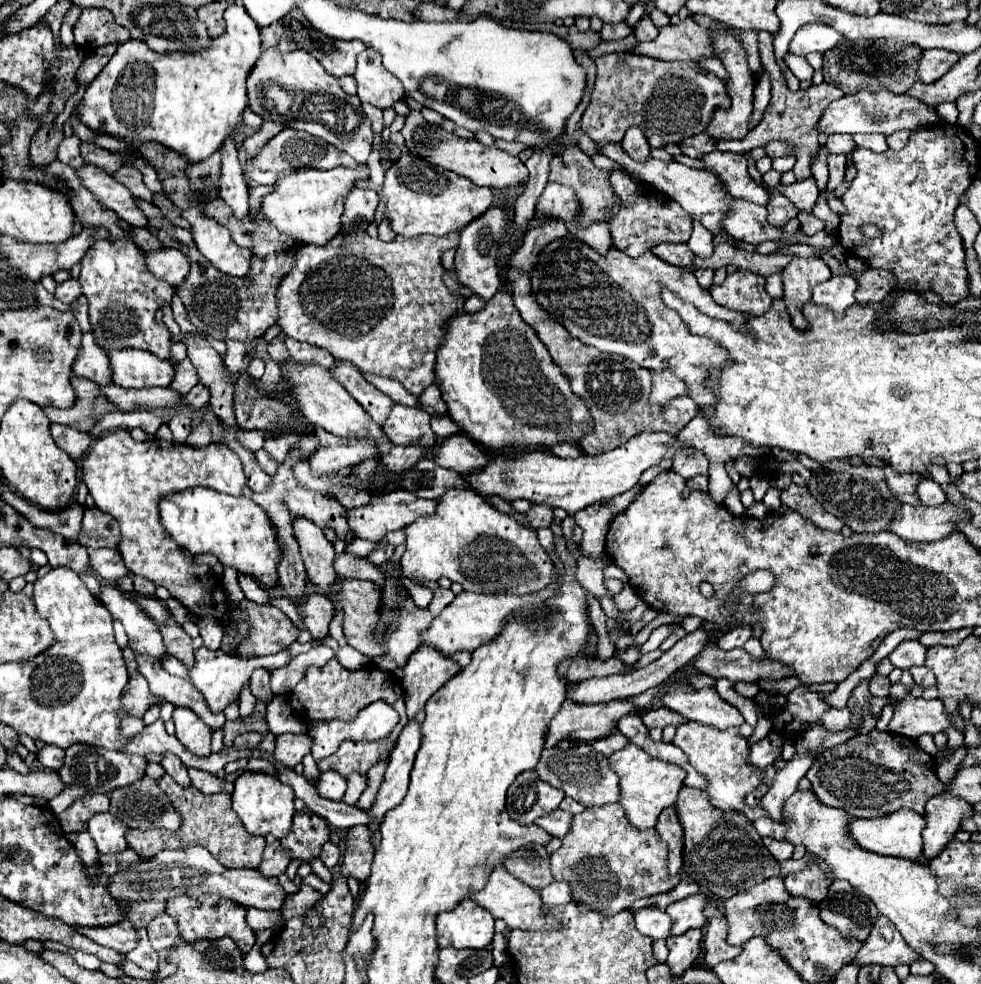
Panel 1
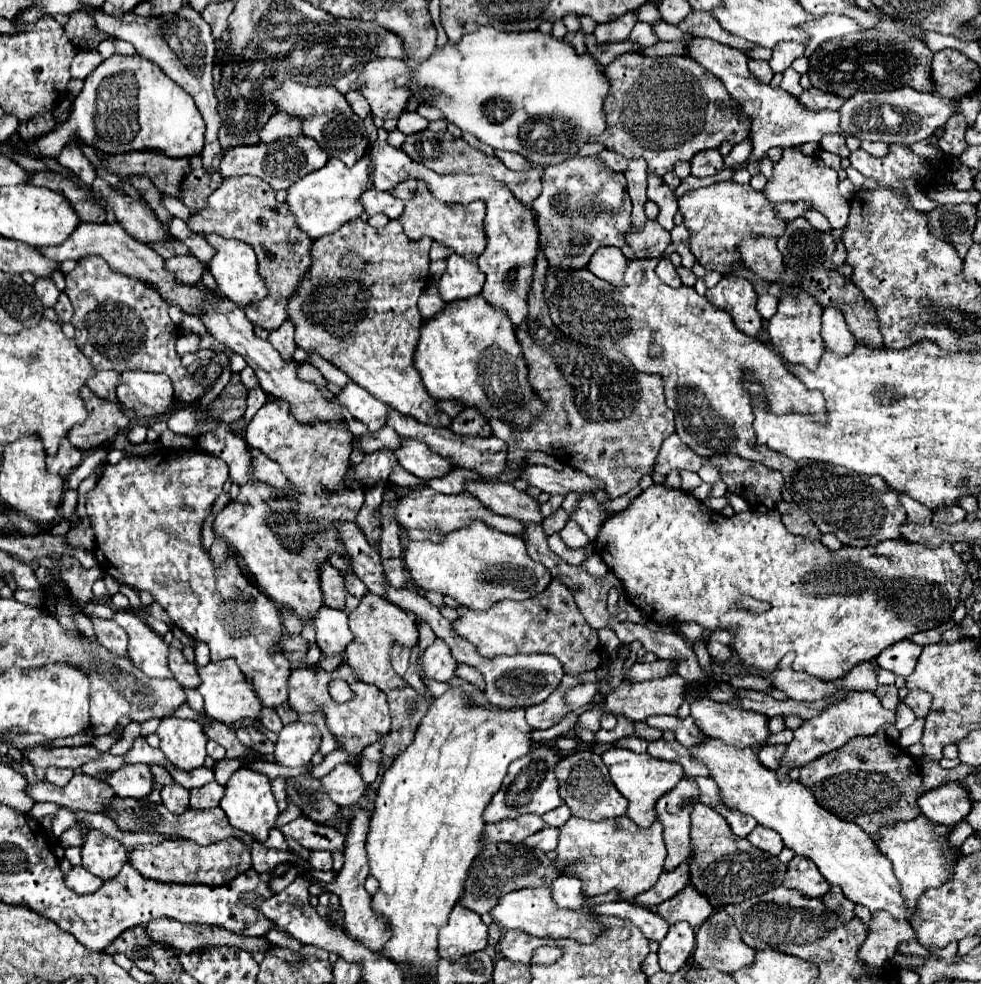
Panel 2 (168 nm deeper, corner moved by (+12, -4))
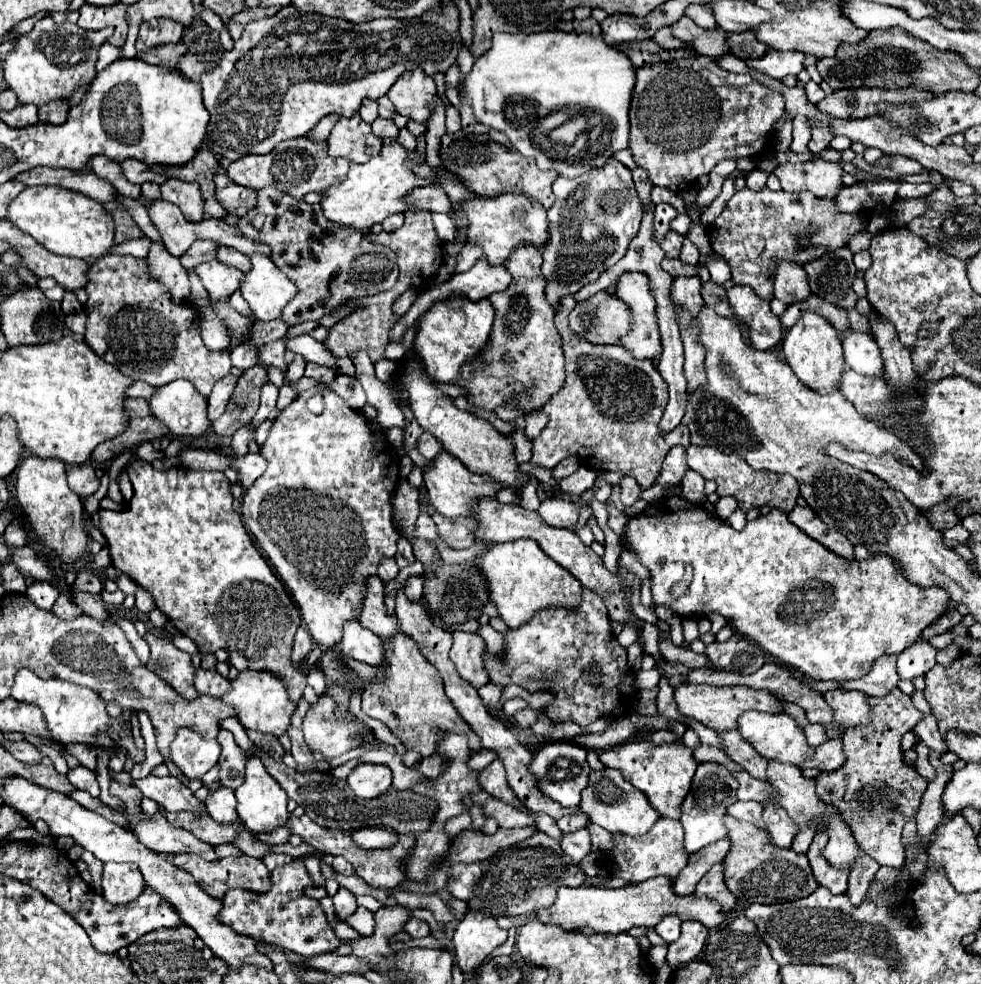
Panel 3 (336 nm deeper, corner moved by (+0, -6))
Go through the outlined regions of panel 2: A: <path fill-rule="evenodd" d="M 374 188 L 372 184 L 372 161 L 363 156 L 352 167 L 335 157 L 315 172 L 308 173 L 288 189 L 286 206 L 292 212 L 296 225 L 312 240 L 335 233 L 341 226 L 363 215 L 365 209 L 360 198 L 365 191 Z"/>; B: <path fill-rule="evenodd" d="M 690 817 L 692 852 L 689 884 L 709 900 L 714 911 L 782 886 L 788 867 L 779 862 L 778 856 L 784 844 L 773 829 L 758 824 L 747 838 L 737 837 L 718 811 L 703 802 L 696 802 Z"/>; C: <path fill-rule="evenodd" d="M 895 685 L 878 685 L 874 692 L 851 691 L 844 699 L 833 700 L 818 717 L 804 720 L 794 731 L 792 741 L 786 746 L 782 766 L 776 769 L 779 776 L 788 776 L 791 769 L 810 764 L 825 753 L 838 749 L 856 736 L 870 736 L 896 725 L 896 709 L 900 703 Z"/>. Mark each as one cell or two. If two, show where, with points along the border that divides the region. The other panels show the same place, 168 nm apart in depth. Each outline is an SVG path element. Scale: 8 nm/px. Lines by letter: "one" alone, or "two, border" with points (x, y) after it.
A: one
B: two, border (745, 838), (755, 847), (777, 856)
C: two, border (874, 692), (878, 700), (886, 708), (894, 711)

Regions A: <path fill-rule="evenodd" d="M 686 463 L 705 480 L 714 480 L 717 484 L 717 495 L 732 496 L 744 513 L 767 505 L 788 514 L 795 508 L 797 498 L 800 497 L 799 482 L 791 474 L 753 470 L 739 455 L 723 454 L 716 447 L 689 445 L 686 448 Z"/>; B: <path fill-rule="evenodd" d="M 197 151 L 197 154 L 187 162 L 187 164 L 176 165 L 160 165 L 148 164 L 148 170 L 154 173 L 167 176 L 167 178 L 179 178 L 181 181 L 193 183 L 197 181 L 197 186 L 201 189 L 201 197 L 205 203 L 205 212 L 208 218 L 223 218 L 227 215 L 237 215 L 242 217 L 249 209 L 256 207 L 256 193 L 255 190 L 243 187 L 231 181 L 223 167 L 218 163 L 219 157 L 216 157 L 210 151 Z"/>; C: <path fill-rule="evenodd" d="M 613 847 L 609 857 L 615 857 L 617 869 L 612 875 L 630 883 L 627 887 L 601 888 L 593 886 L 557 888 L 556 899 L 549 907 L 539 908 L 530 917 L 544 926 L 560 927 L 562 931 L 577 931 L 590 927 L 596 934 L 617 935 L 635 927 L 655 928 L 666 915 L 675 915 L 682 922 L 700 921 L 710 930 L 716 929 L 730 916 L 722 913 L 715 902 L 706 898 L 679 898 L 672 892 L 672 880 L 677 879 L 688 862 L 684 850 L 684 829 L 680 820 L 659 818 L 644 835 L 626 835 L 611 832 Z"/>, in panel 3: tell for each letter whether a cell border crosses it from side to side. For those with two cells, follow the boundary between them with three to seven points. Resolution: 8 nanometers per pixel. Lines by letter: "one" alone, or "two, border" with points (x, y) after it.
A: one
B: two, border (219, 165), (215, 168), (213, 174), (214, 197), (228, 214)
C: two, border (672, 879), (658, 875), (630, 884)

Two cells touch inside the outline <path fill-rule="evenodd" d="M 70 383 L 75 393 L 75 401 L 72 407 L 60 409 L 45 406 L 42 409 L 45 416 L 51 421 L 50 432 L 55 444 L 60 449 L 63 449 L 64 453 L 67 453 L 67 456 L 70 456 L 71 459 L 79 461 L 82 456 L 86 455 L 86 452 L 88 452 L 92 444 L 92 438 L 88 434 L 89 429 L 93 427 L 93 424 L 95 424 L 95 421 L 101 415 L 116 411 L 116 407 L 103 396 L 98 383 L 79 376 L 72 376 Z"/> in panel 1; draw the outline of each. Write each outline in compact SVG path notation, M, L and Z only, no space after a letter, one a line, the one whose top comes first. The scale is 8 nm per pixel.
M72 376L70 383L75 393L72 407L67 409L42 407L45 416L52 423L59 423L82 432L88 432L101 415L116 411L116 407L107 401L101 393L98 383L79 376Z
M51 422L50 432L55 444L76 461L86 455L92 444L92 438L88 432L82 432L67 425Z

